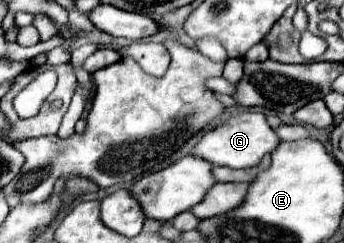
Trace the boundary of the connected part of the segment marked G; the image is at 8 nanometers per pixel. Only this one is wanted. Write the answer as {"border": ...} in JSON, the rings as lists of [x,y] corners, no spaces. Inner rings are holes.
{"border":[[[243,112],[235,114],[217,128],[203,134],[203,138],[191,148],[191,156],[205,158],[215,166],[229,166],[229,168],[251,168],[257,166],[263,154],[269,154],[279,144],[279,138],[265,122],[265,116],[259,112]]]}

